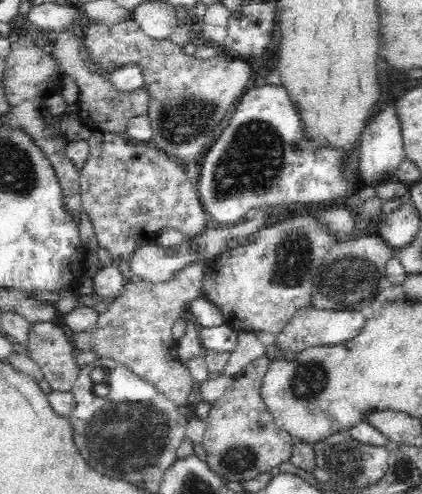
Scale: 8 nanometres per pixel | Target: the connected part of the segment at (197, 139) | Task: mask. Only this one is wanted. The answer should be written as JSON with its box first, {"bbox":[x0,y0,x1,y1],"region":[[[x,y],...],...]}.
{"bbox":[84,17,250,161],"region":[[[127,17],[122,22],[115,25],[101,25],[91,23],[86,29],[86,37],[84,37],[84,48],[88,51],[88,57],[92,63],[98,63],[102,71],[116,71],[128,64],[136,64],[143,74],[144,88],[148,88],[150,94],[150,103],[147,109],[153,128],[154,146],[164,151],[170,156],[177,157],[182,161],[194,161],[200,159],[202,151],[206,147],[212,146],[212,139],[208,137],[210,131],[214,127],[220,125],[220,121],[224,119],[224,115],[228,113],[228,109],[232,107],[232,103],[240,101],[248,81],[250,81],[250,65],[246,61],[242,61],[242,57],[234,57],[223,51],[214,58],[200,59],[197,55],[184,54],[181,45],[174,43],[171,39],[150,38],[150,35],[144,34],[142,29],[138,27],[133,17]]]}

